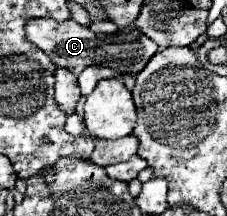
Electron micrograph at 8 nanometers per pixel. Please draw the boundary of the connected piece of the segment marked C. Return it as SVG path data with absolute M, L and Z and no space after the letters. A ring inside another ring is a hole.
M30 18L24 26L24 32L26 32L26 40L32 42L34 46L38 46L42 52L46 52L56 66L64 66L76 76L86 66L92 66L92 64L110 66L118 74L126 74L126 72L138 74L146 66L146 62L158 52L156 42L146 38L134 26L126 26L126 28L118 30L116 34L94 36L86 26L76 24L72 18L68 18L64 22L56 22L52 18Z

